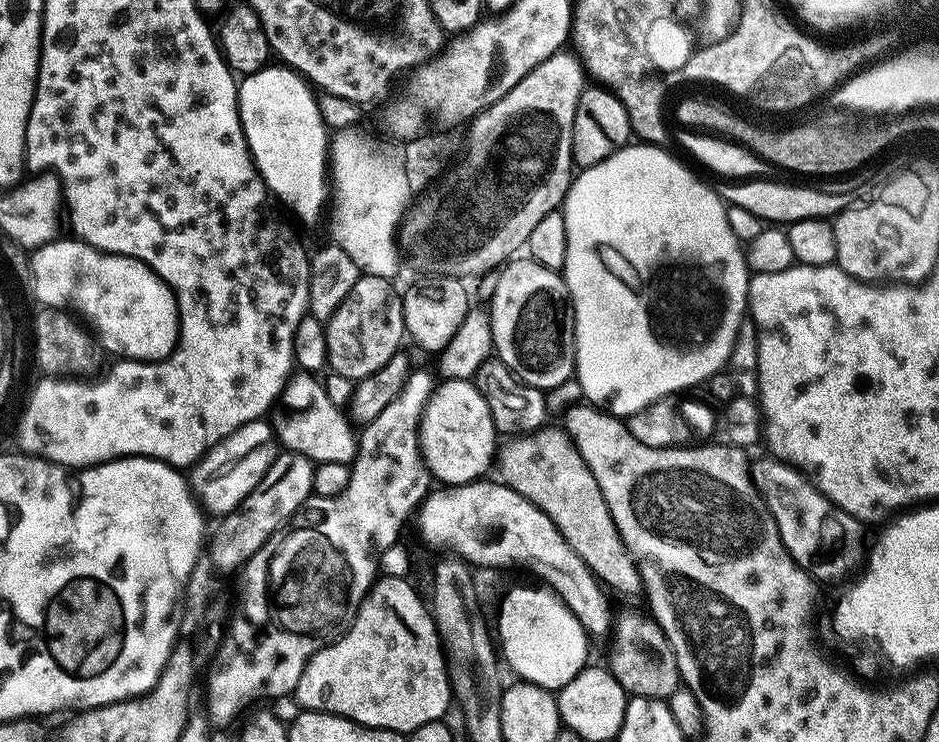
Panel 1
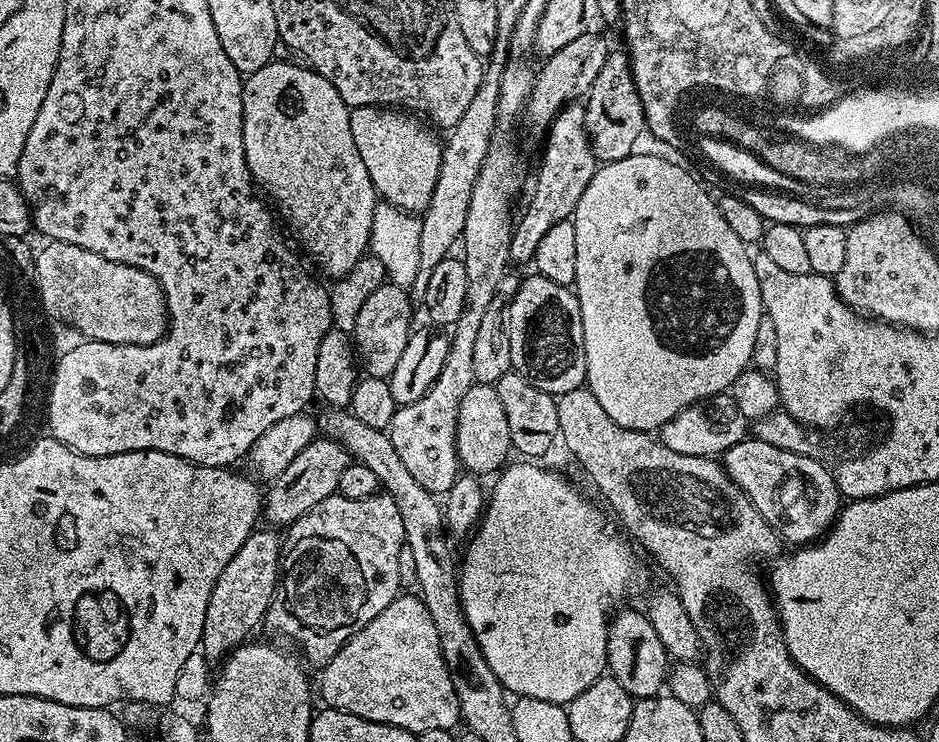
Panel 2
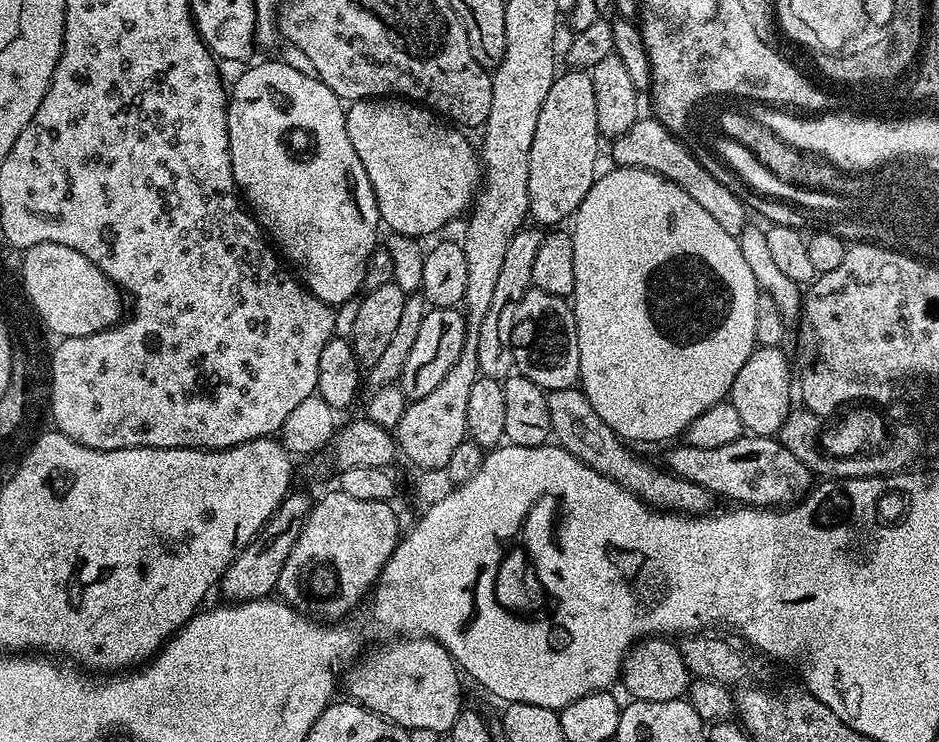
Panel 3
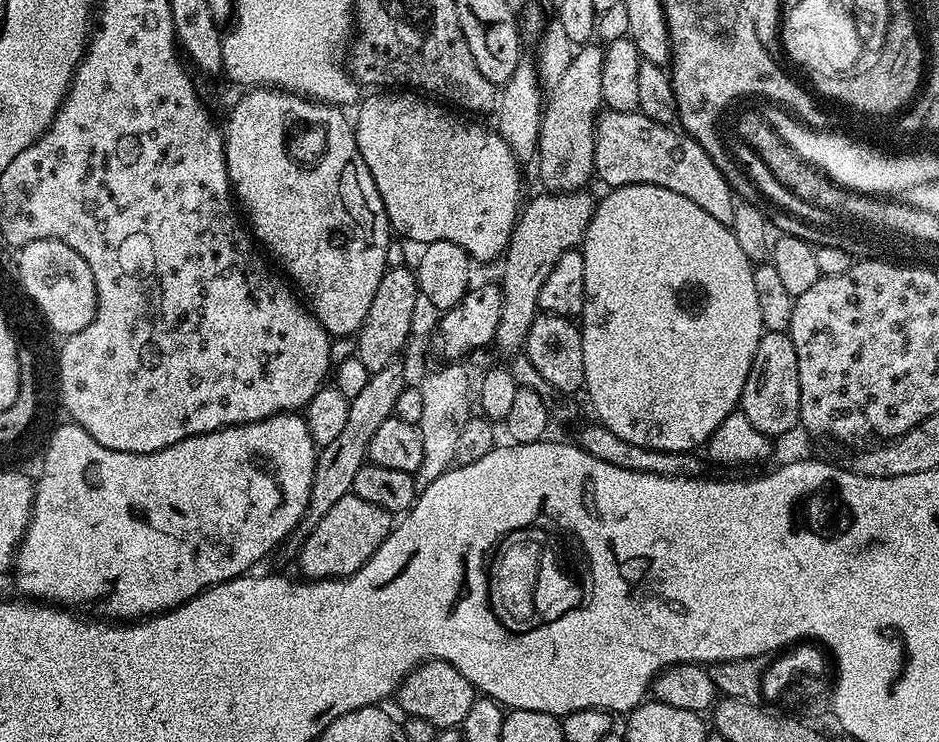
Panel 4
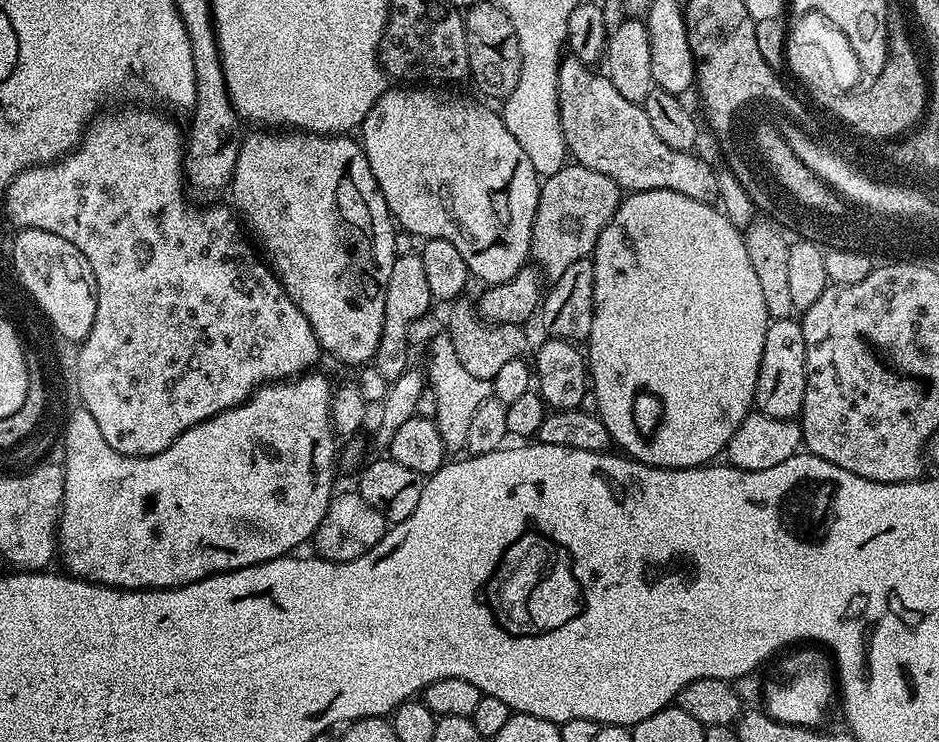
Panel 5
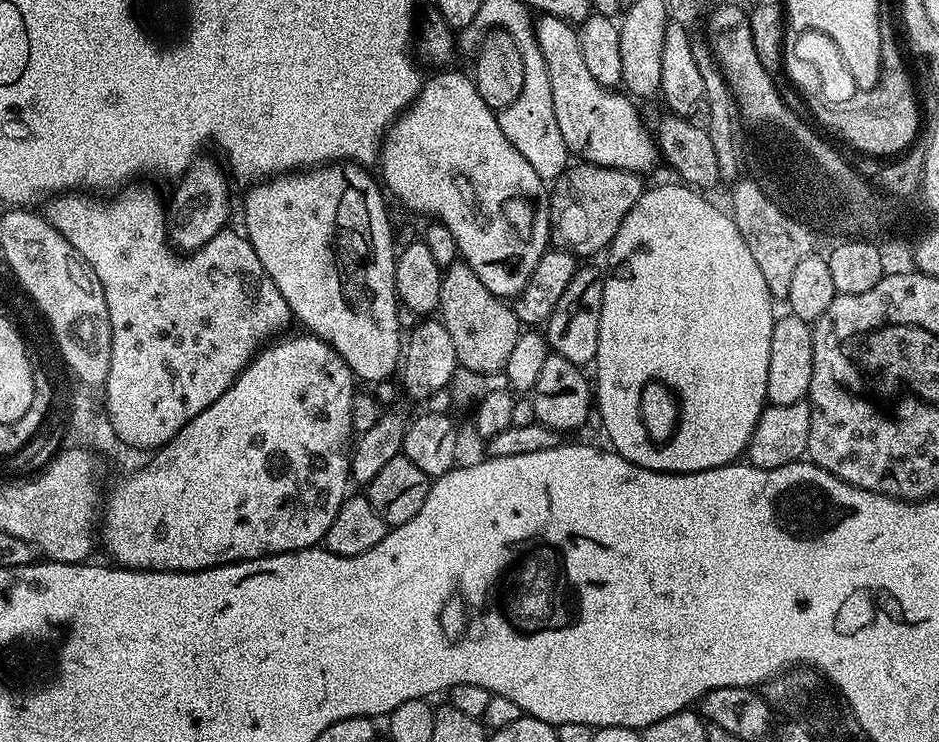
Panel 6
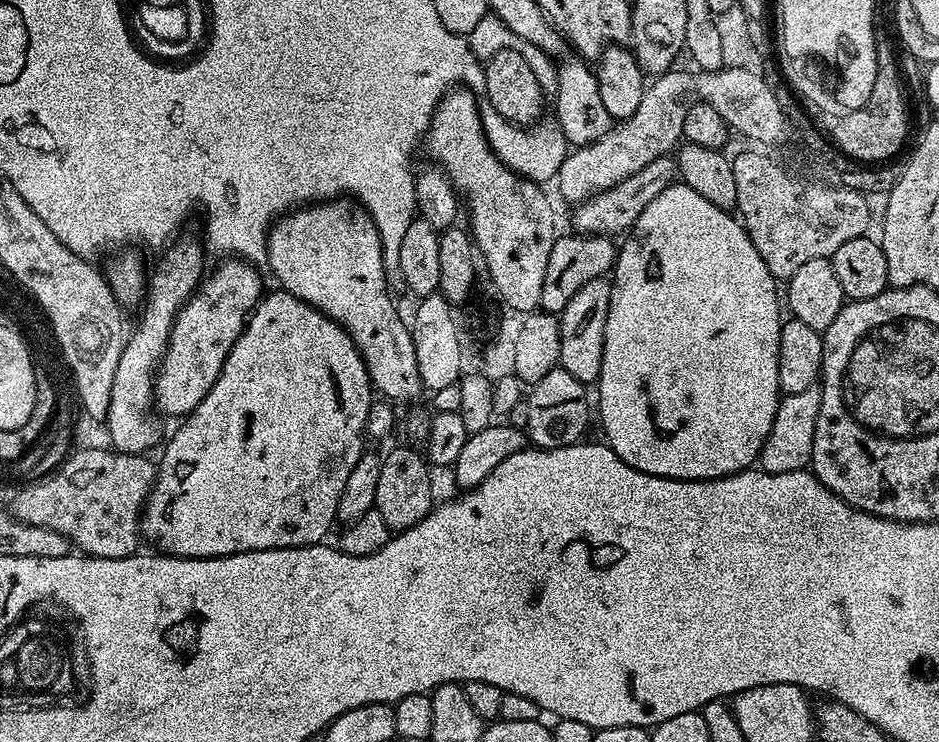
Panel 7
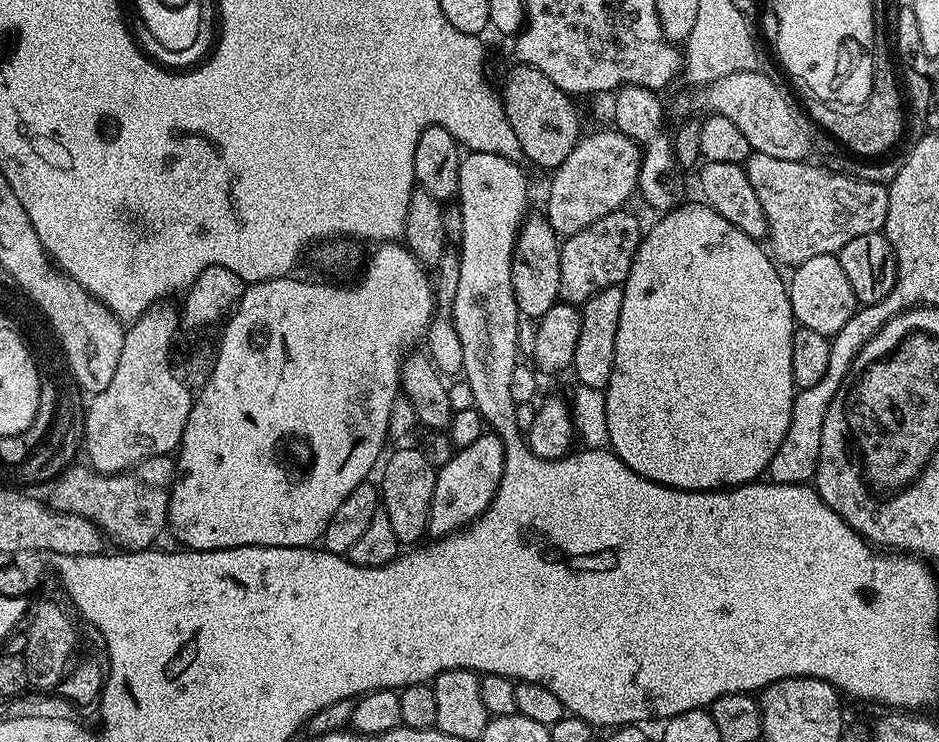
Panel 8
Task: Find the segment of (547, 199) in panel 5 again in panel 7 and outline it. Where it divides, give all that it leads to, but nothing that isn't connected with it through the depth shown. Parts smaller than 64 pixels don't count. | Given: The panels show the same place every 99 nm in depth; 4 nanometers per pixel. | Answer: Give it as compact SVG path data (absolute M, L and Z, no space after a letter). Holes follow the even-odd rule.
M669 154L655 158L654 162L650 162L636 174L631 174L624 181L602 190L601 193L594 194L584 203L577 203L574 208L576 213L572 216L572 224L576 227L573 229L586 236L609 238L616 238L616 235L619 237L621 234L627 233L634 226L634 222L638 222L638 214L642 214L642 210L646 210L646 206L650 206L650 202L654 202L654 198L658 198L658 194L662 194L662 190L677 183L679 175L680 165L675 155Z

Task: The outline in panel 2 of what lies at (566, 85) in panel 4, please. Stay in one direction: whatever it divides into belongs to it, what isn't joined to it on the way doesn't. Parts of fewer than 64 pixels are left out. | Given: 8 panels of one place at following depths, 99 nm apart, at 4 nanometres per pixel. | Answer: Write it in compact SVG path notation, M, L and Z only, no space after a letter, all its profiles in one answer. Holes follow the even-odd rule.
M573 102L561 108L559 114L549 124L546 135L548 136L530 202L513 227L511 244L508 247L511 263L529 263L543 234L546 234L556 222L571 217L576 210L578 198L583 194L585 186L598 167L589 146L588 135L585 133L584 109L581 103Z

